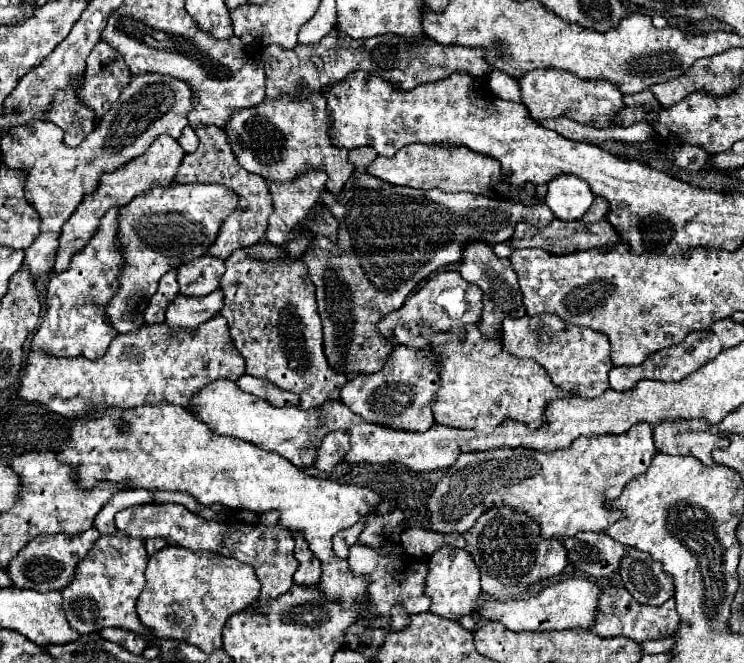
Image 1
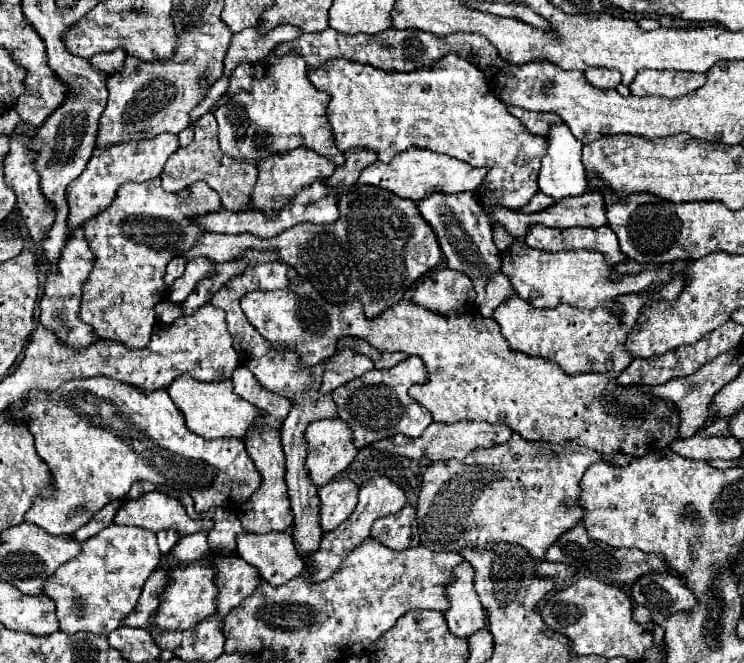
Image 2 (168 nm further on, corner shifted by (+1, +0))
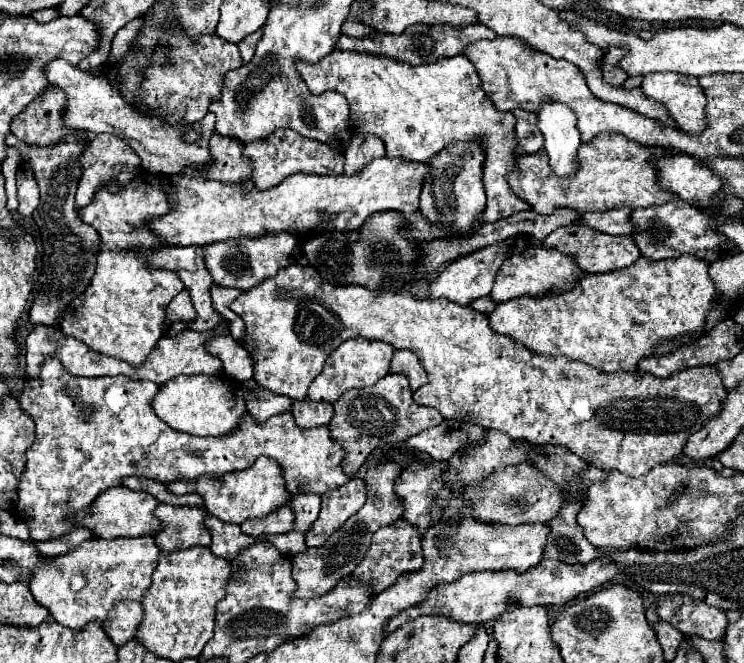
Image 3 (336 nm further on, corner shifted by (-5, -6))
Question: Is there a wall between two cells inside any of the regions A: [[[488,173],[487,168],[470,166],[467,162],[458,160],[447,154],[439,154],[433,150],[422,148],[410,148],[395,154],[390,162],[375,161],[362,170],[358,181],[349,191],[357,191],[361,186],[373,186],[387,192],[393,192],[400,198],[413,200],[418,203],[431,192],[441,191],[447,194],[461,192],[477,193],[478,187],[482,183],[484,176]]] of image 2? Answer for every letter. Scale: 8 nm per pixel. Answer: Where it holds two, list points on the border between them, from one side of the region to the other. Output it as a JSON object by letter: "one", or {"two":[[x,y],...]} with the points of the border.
{"A":"one"}

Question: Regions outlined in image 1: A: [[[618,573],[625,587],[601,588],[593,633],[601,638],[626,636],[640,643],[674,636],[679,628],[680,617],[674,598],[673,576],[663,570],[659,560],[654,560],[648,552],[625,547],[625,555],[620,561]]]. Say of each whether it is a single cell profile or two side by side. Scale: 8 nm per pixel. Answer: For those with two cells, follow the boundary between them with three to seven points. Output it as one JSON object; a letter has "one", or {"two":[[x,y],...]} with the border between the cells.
{"A":{"two":[[624,588],[638,601],[648,605],[658,605],[666,599],[673,597]]}}

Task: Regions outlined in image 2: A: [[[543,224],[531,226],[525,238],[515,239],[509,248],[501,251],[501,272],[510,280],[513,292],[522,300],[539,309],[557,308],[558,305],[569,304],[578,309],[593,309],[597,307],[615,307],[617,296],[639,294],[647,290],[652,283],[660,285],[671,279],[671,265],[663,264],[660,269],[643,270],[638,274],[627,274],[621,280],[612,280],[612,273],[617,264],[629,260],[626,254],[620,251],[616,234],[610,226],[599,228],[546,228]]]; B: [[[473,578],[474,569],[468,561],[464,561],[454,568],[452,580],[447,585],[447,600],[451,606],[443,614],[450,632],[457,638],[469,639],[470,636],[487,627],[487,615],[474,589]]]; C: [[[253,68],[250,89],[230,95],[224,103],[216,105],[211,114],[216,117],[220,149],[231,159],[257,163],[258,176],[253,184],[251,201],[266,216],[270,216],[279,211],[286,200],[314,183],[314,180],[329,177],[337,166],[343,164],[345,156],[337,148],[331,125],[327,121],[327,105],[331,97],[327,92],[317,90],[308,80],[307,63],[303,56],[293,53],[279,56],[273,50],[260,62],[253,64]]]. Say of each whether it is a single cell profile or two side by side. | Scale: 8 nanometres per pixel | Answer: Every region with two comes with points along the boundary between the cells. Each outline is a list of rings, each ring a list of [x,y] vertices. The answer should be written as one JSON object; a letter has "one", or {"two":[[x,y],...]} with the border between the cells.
{"A":{"two":[[524,238],[530,247],[543,250],[583,248],[597,251],[613,267]]},"B":"one","C":{"two":[[257,163],[269,154],[276,154],[303,146],[316,151],[337,165]]}}

